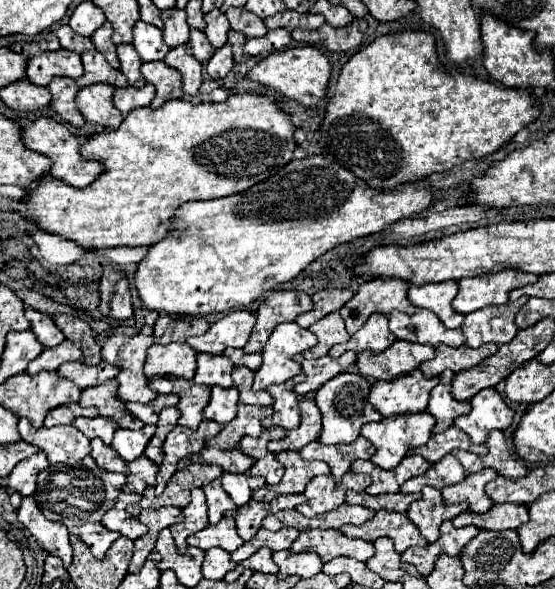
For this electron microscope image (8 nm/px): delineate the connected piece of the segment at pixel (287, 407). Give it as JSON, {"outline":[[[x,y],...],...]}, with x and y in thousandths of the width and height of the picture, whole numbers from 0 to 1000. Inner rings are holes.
{"outline":[[[533,637],[526,643],[519,643],[515,650],[501,650],[501,654],[486,654],[479,664],[494,674],[494,705],[486,711],[479,711],[472,722],[476,725],[494,725],[505,722],[512,728],[530,728],[541,722],[541,694],[537,694],[537,671],[526,664],[526,657],[544,647],[548,637]]]}

